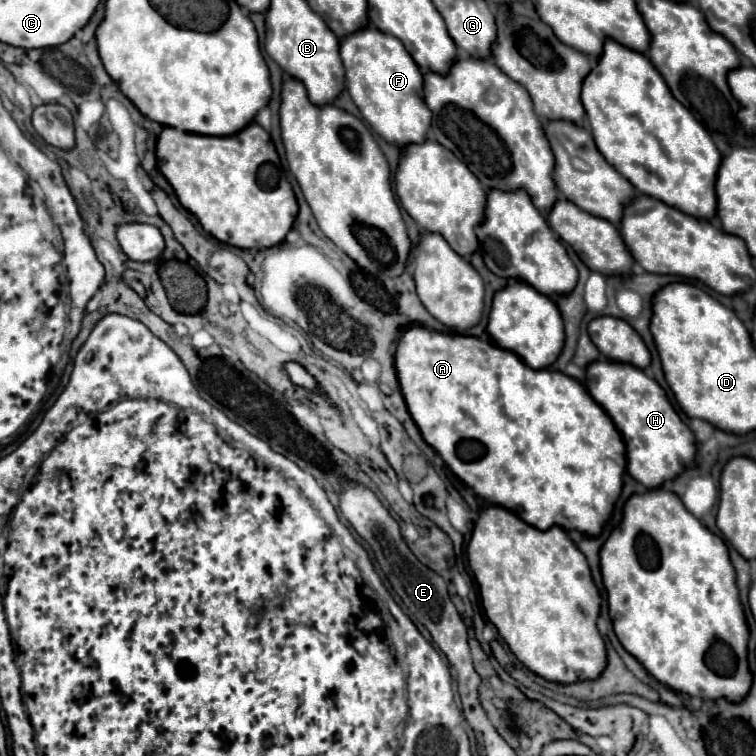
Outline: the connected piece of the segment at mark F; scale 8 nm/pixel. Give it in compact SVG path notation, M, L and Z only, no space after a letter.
M367 26L341 42L341 60L347 76L347 90L363 120L389 144L405 148L427 140L433 114L423 100L423 74L409 58L409 52L391 34Z

